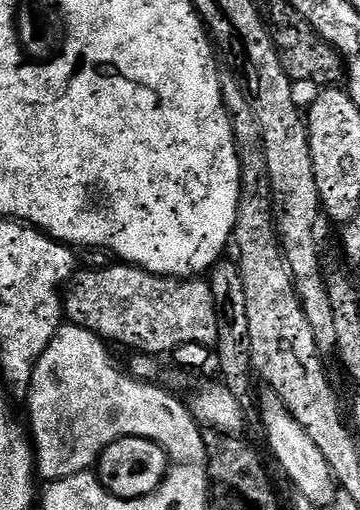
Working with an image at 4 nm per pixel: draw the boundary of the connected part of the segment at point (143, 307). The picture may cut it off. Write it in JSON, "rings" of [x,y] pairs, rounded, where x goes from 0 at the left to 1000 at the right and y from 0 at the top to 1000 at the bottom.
{"rings":[[[311,516],[289,527],[228,525],[206,533],[203,549],[175,569],[175,622],[189,635],[253,649],[294,673],[317,669],[325,676],[350,676],[383,694],[469,696],[503,675],[592,680],[600,673],[597,590],[578,549],[447,543],[356,516]]]}

